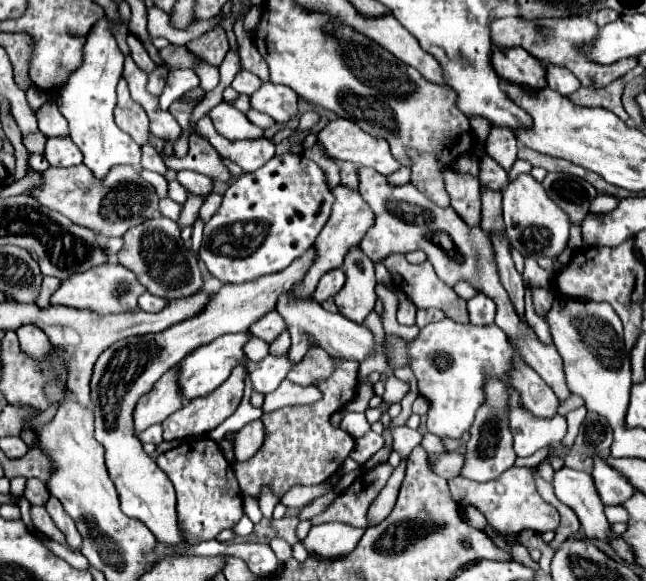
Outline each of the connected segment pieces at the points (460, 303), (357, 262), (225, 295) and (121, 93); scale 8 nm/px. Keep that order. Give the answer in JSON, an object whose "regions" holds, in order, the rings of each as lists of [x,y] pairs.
{"regions":[[[[394,253],[394,255],[388,255],[382,259],[382,265],[390,271],[392,275],[392,281],[396,285],[396,289],[404,291],[412,303],[418,307],[418,309],[430,309],[430,307],[436,307],[436,309],[442,309],[446,311],[446,317],[450,317],[452,321],[458,321],[458,323],[468,323],[468,311],[466,311],[466,301],[458,295],[454,295],[454,289],[448,287],[446,283],[442,283],[438,279],[438,275],[434,273],[434,269],[430,267],[430,263],[420,263],[420,265],[412,265],[404,259],[404,255],[400,253]]],[[[354,247],[350,249],[350,255],[346,255],[344,259],[344,271],[346,283],[342,291],[334,297],[334,303],[342,315],[362,325],[378,299],[374,291],[374,263],[366,259],[366,255],[362,255],[358,247]]],[[[310,251],[298,257],[290,267],[286,267],[286,271],[264,275],[262,279],[254,279],[242,285],[222,285],[222,289],[214,293],[210,307],[206,307],[202,315],[196,315],[194,319],[186,319],[154,335],[122,339],[112,347],[108,347],[98,357],[98,363],[94,365],[90,387],[92,387],[92,405],[96,417],[96,439],[106,449],[106,467],[120,495],[122,511],[128,517],[142,521],[160,543],[166,543],[168,545],[166,555],[184,555],[184,551],[190,545],[184,541],[178,529],[176,493],[168,475],[156,465],[156,461],[150,455],[144,453],[142,443],[134,437],[132,411],[138,399],[144,393],[148,393],[154,387],[154,383],[170,367],[178,365],[188,353],[214,341],[220,335],[247,332],[254,319],[260,319],[262,315],[266,315],[266,311],[272,311],[276,307],[278,297],[282,293],[288,293],[290,287],[294,287],[294,283],[302,279],[306,267],[310,267]]],[[[124,77],[118,83],[118,103],[116,103],[116,109],[114,109],[114,119],[116,119],[116,125],[124,133],[128,133],[140,147],[150,143],[148,115],[142,109],[142,105],[132,101]]]]}

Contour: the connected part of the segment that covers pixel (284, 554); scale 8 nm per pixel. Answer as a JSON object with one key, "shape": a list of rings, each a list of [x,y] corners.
{"shape":[[[272,539],[268,545],[270,545],[270,547],[272,547],[272,551],[276,553],[276,557],[278,557],[278,559],[282,559],[282,563],[284,563],[286,559],[290,559],[290,557],[292,557],[292,547],[290,547],[284,539]]]}

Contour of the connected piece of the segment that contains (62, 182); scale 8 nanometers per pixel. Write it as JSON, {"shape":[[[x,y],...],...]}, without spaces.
{"shape":[[[86,165],[49,167],[42,172],[42,183],[30,189],[30,195],[44,207],[62,213],[72,223],[92,229],[104,237],[120,237],[126,229],[150,219],[158,209],[156,189],[146,183],[130,165],[116,165],[102,183],[94,183],[94,175]]]}

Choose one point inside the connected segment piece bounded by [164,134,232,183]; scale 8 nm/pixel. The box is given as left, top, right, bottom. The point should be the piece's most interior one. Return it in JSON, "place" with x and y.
{"place":[202,157]}

